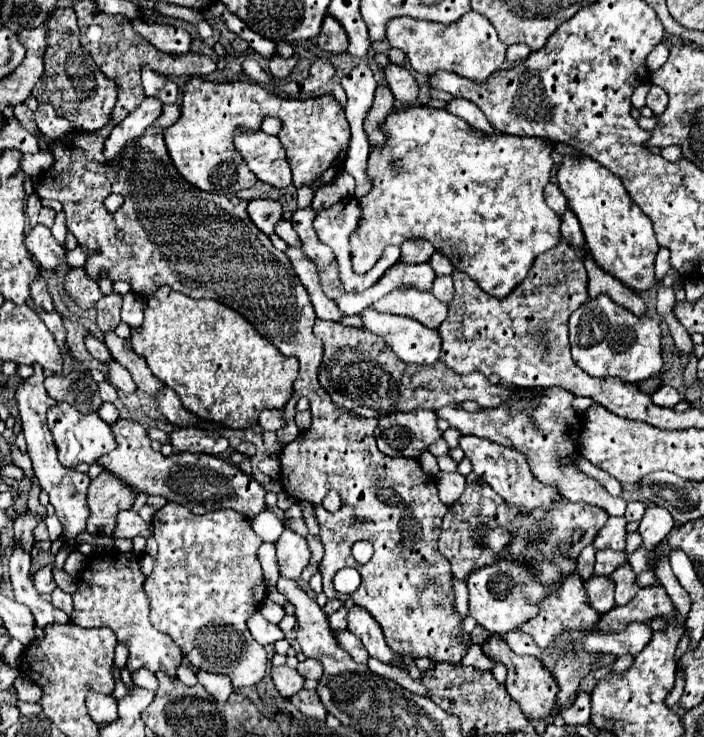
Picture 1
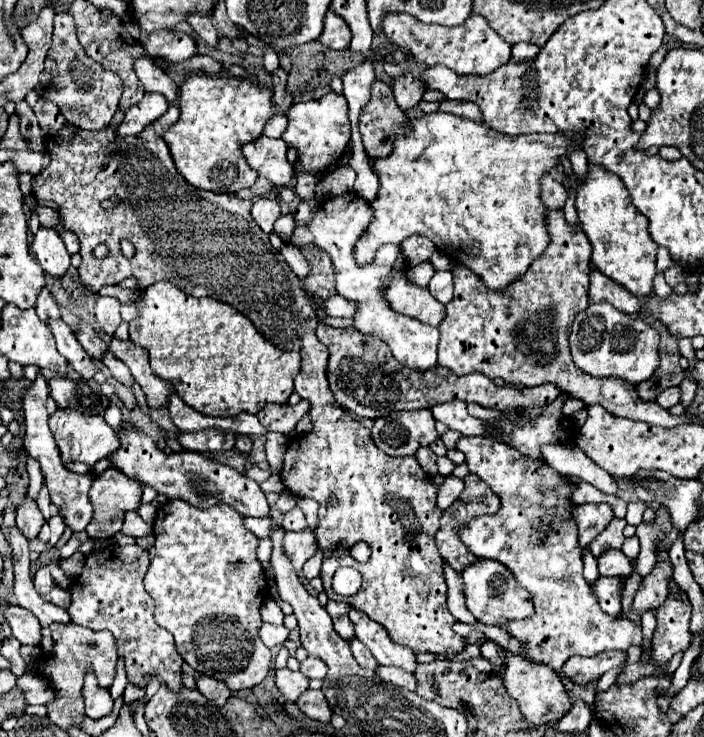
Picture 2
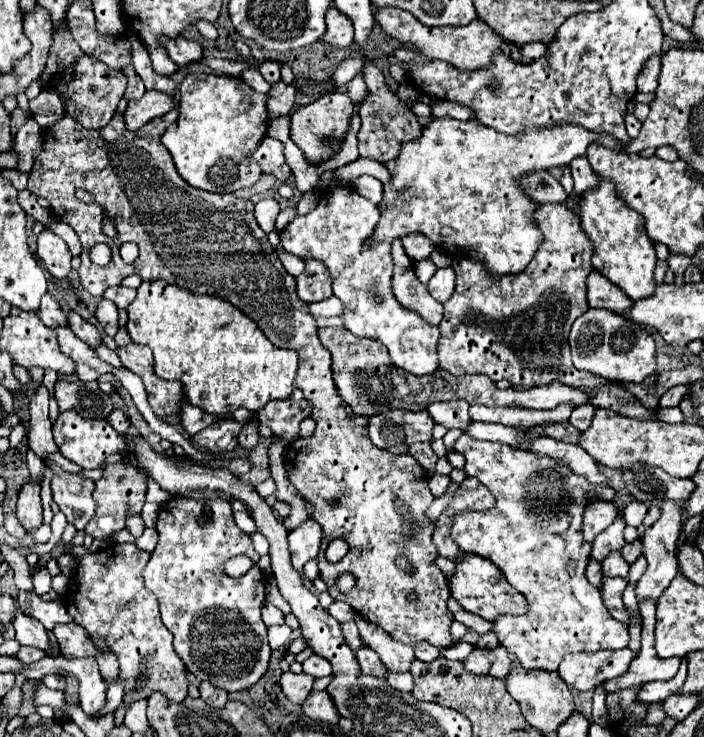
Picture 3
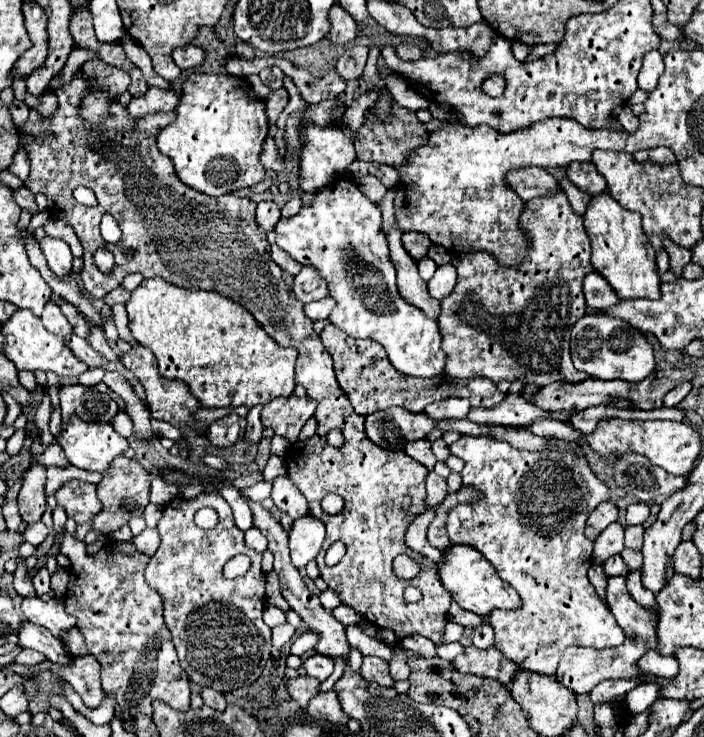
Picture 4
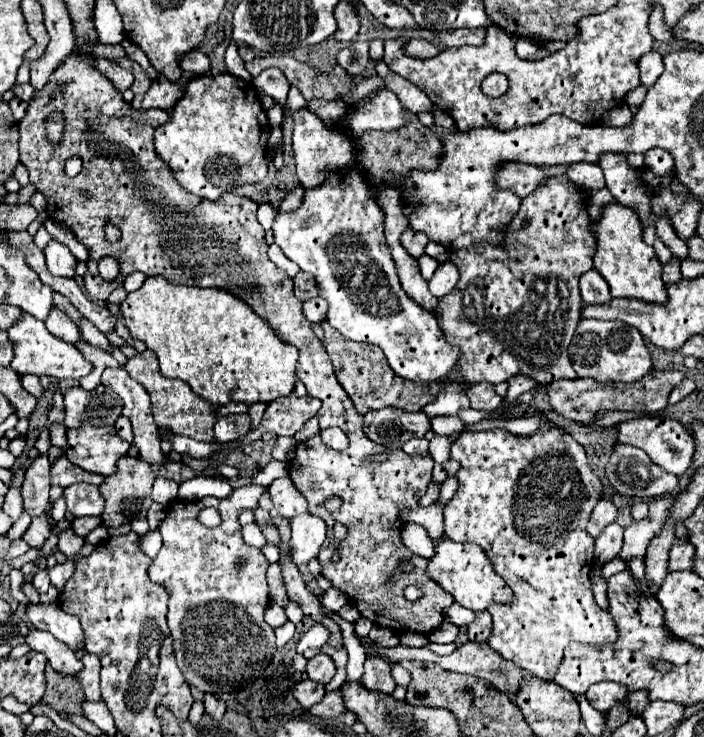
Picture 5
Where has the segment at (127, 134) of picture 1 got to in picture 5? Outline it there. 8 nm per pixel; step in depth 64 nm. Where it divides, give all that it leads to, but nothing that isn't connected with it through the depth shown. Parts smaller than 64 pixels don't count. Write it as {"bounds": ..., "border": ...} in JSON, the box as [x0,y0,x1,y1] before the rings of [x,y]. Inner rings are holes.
{"bounds":[132,76,184,110],"border":[[[158,76],[150,90],[146,94],[134,96],[132,100],[132,108],[136,110],[148,110],[148,108],[160,108],[160,110],[172,110],[174,104],[184,96],[184,92],[170,80],[166,80],[166,76]]]}

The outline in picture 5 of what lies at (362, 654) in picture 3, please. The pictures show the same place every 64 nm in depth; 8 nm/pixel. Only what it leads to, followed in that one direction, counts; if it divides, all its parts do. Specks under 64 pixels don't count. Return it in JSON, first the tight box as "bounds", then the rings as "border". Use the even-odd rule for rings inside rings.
{"bounds":[362,658,396,694],"border":[[[368,658],[364,664],[364,676],[362,676],[364,688],[380,694],[392,694],[396,688],[396,682],[390,674],[390,666],[380,658]]]}

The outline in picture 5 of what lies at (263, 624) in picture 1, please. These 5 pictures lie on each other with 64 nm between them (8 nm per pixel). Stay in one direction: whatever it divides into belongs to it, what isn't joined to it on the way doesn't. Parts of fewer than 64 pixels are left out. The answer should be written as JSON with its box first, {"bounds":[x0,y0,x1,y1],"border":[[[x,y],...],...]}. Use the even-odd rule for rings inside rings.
{"bounds":[276,622,296,648],"border":[[[286,622],[284,626],[276,628],[276,646],[282,648],[294,636],[294,630],[296,630],[296,626],[292,622]]]}

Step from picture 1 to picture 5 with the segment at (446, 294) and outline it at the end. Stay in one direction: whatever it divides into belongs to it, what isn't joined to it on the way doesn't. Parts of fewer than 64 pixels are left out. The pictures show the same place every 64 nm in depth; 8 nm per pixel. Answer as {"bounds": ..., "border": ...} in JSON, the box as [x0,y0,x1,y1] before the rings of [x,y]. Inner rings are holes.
{"bounds":[428,262,458,298],"border":[[[444,262],[438,266],[438,270],[434,272],[434,276],[428,284],[430,284],[430,292],[436,298],[442,298],[456,286],[456,282],[458,282],[458,268],[452,262]]]}

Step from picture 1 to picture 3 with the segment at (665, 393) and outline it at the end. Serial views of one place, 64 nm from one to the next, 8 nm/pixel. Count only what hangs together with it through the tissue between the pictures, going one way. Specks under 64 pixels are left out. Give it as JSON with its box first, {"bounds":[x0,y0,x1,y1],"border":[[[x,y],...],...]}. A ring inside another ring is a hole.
{"bounds":[660,386,688,408],"border":[[[674,386],[674,388],[670,388],[662,398],[660,398],[660,406],[662,408],[668,408],[668,406],[678,406],[680,404],[680,400],[688,394],[688,386]]]}

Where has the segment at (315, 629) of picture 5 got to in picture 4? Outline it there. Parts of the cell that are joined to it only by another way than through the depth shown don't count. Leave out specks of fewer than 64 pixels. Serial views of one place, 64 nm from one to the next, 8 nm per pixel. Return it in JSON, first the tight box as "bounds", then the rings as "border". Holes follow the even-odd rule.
{"bounds":[292,630,320,656],"border":[[[312,630],[304,632],[304,634],[294,642],[294,646],[292,646],[292,654],[302,656],[304,652],[312,650],[312,648],[316,646],[316,642],[318,642],[318,640],[320,640],[320,634],[316,634],[316,632],[312,632]]]}

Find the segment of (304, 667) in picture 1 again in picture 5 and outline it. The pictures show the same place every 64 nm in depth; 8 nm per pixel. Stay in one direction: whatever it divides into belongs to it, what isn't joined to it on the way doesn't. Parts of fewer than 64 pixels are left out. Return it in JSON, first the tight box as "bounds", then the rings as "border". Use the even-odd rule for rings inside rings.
{"bounds":[306,654,336,684],"border":[[[316,654],[314,658],[308,660],[308,666],[306,666],[306,674],[310,680],[314,682],[320,682],[320,684],[328,684],[334,674],[336,674],[336,666],[334,666],[334,660],[326,654]]]}

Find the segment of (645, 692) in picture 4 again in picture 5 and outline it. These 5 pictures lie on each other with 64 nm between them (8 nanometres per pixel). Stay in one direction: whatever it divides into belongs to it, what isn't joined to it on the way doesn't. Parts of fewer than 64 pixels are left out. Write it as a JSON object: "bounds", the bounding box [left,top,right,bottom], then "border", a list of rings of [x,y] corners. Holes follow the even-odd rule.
{"bounds":[628,692,648,714],"border":[[[634,692],[630,698],[628,698],[628,708],[632,714],[640,714],[644,710],[644,706],[648,704],[644,692]]]}

